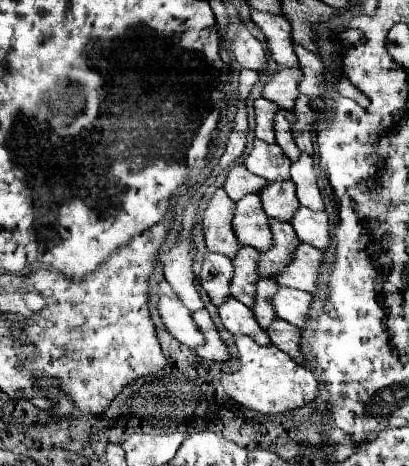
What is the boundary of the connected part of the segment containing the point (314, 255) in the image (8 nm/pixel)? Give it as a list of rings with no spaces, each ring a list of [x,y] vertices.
[[[300,243],[298,249],[294,251],[292,263],[284,267],[280,275],[276,275],[276,281],[292,289],[314,293],[318,287],[318,275],[322,263],[324,263],[324,253],[320,249],[308,243]]]

